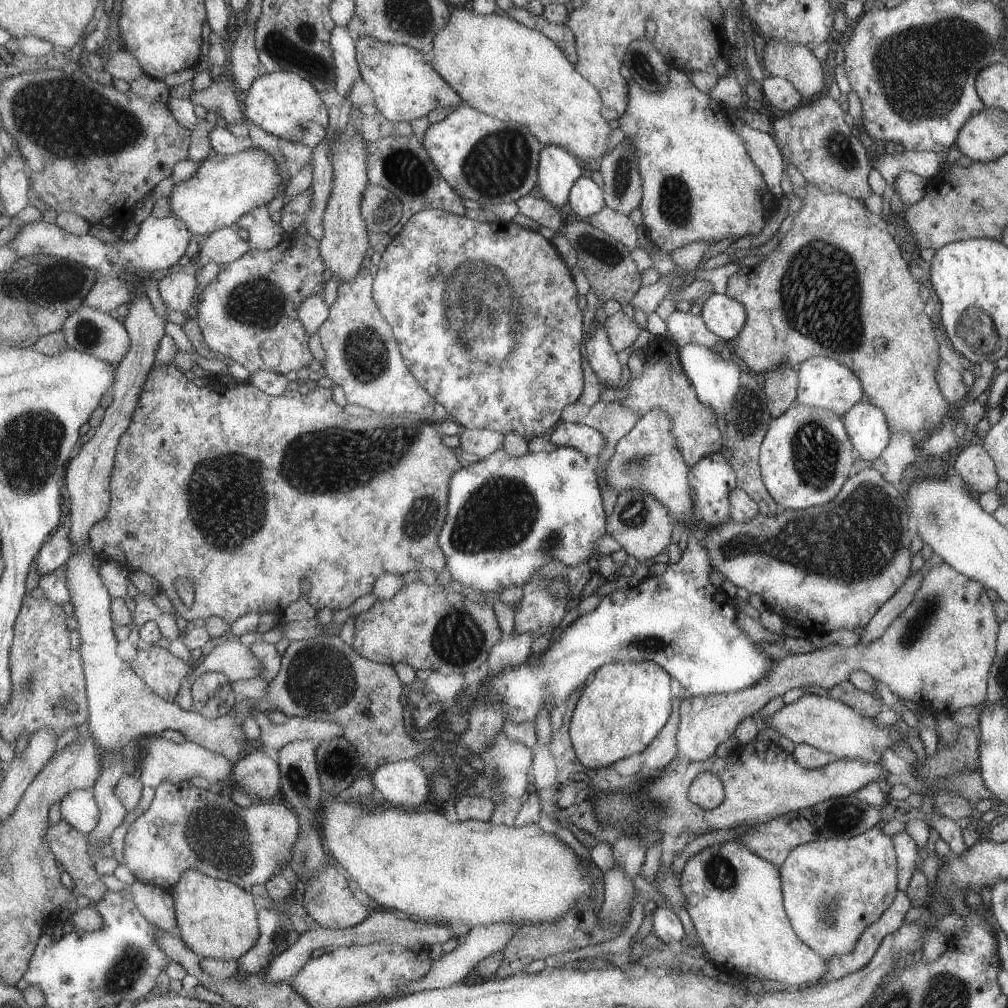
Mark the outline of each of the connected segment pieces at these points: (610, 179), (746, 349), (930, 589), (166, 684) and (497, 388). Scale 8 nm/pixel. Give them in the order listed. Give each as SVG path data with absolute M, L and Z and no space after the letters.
M623 138L609 155L597 162L603 178L604 205L625 216L641 203L641 178L635 164L635 148Z
M805 184L805 195L803 199L795 201L795 205L791 209L793 216L792 225L786 232L783 238L767 255L763 256L759 261L750 269L742 270L735 275L729 276L727 286L724 294L732 298L732 300L740 301L744 304L747 319L745 326L741 328L741 332L737 338L729 340L725 344L732 352L731 355L740 363L744 373L753 374L757 378L761 378L765 372L769 372L773 366L777 366L779 362L787 361L793 366L799 366L805 358L811 356L827 356L833 360L839 360L840 364L847 366L861 382L864 388L865 396L867 396L868 404L879 408L888 420L888 428L890 432L907 432L911 434L913 443L922 445L925 438L932 432L939 430L942 426L941 422L947 420L949 410L945 404L944 396L937 388L935 372L937 369L937 362L939 362L939 352L937 352L937 342L931 334L931 320L927 316L921 316L923 312L923 300L919 298L917 290L919 290L919 282L911 276L907 264L901 260L901 252L897 248L897 244L893 242L893 238L887 232L887 226L883 222L883 218L879 218L877 214L870 212L863 201L852 198L849 194L842 194L841 192L823 192L819 190L815 184Z
M946 563L929 567L922 577L919 588L914 592L911 602L902 612L891 620L891 623L871 642L845 647L825 645L811 652L788 655L777 660L773 668L769 668L767 676L757 680L757 684L726 694L711 693L709 695L692 695L680 700L677 708L677 732L675 732L676 756L691 761L703 761L714 754L719 742L732 737L735 728L743 718L755 715L772 697L782 696L792 688L813 686L815 689L831 689L839 682L847 681L853 670L863 670L871 678L885 684L892 694L897 694L908 704L916 705L933 714L951 715L966 706L979 707L985 698L985 678L991 667L995 653L995 634L997 622L993 614L993 606L987 598L987 592L975 580L957 573Z
M146 645L131 662L131 666L153 694L175 703L194 663L177 658L167 648Z
M439 208L424 209L407 220L401 231L391 238L385 250L381 252L381 260L377 264L377 272L373 278L372 300L377 300L377 308L385 312L384 320L392 326L392 332L397 334L396 341L401 340L400 354L409 372L423 386L425 392L445 409L446 417L453 423L465 429L484 429L502 433L504 436L507 433L515 433L526 439L541 437L545 430L549 430L557 422L563 406L573 404L581 396L581 388L583 388L581 354L579 354L583 340L581 310L577 306L577 292L573 286L573 278L565 264L552 242L545 240L538 231L531 232L511 221L495 220L479 223L464 215L458 216Z

